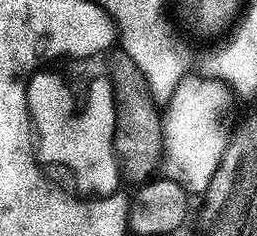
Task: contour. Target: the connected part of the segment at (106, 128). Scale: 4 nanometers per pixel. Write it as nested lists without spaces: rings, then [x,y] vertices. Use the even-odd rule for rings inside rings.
[[[50,54],[50,58],[38,58],[22,81],[30,162],[42,178],[42,186],[70,202],[78,202],[78,206],[102,206],[120,190],[120,163],[114,153],[114,84],[107,63],[105,66],[102,61],[100,54]]]

